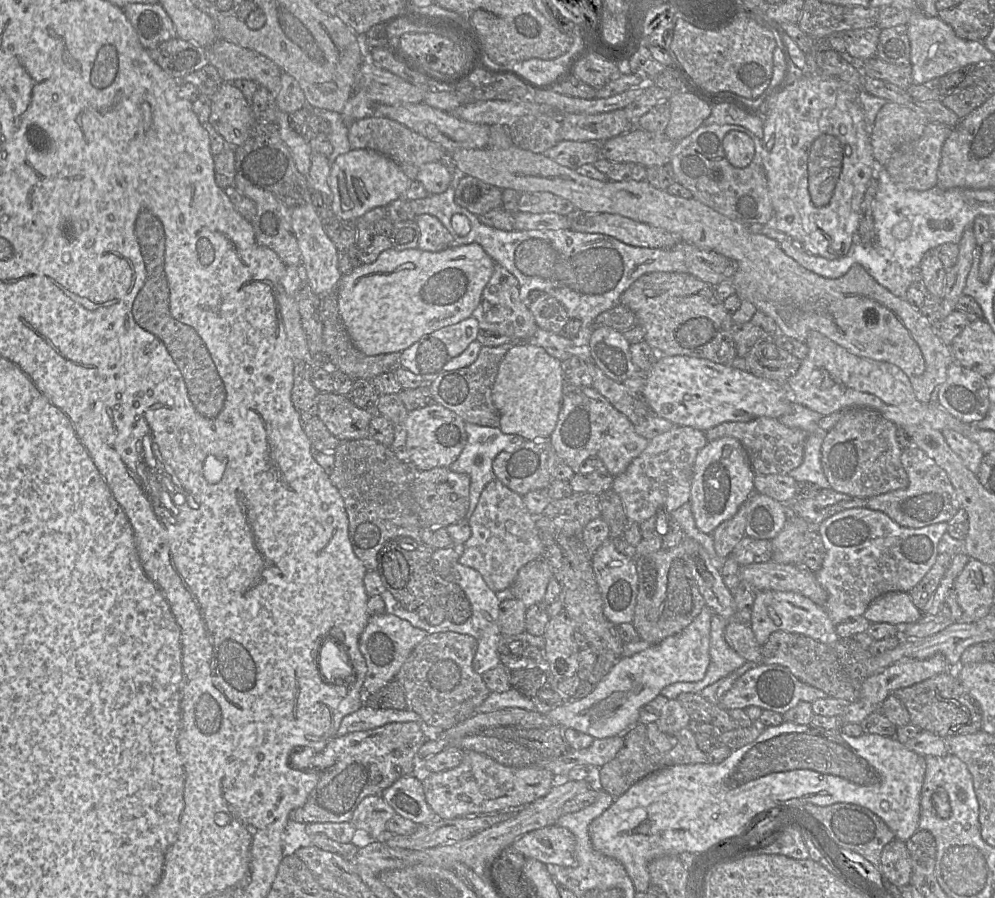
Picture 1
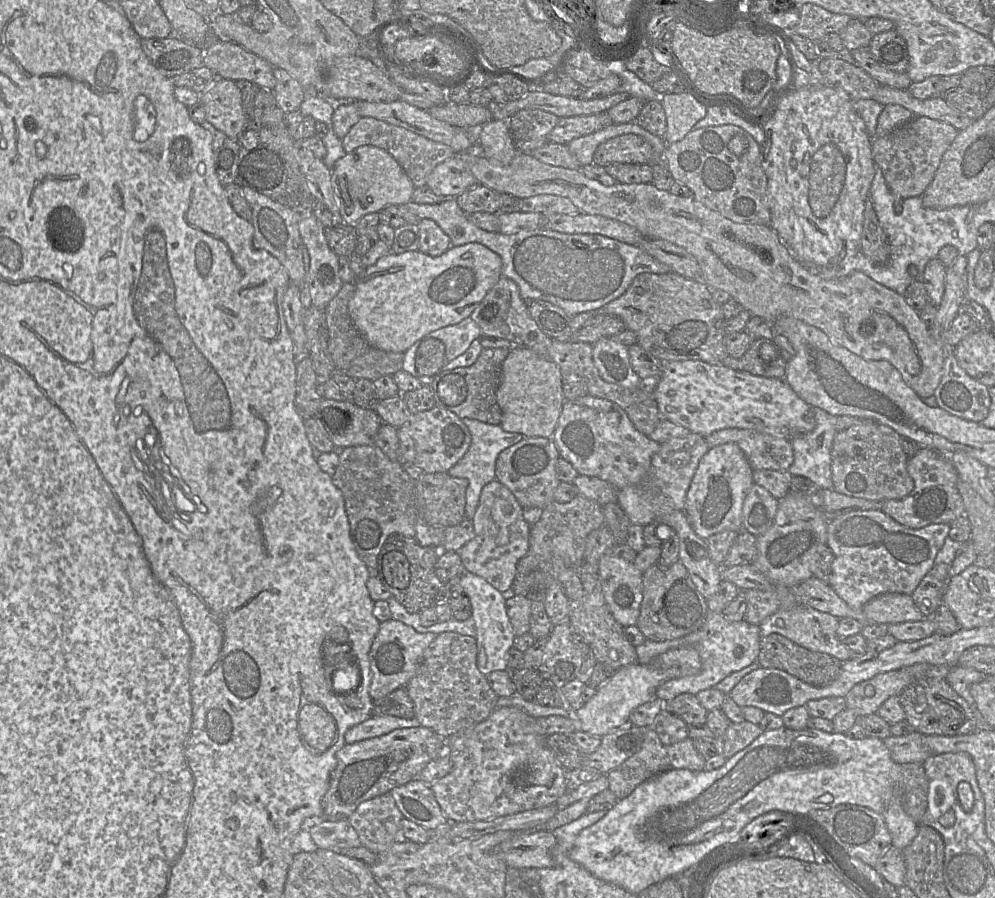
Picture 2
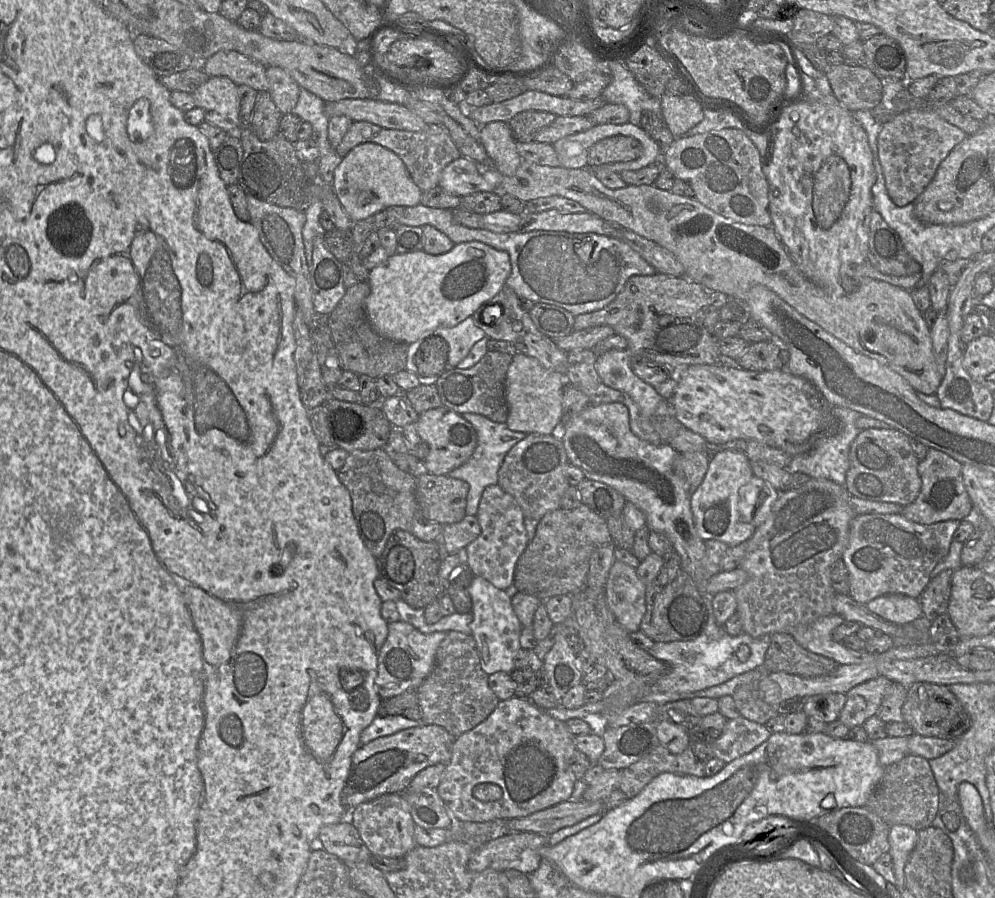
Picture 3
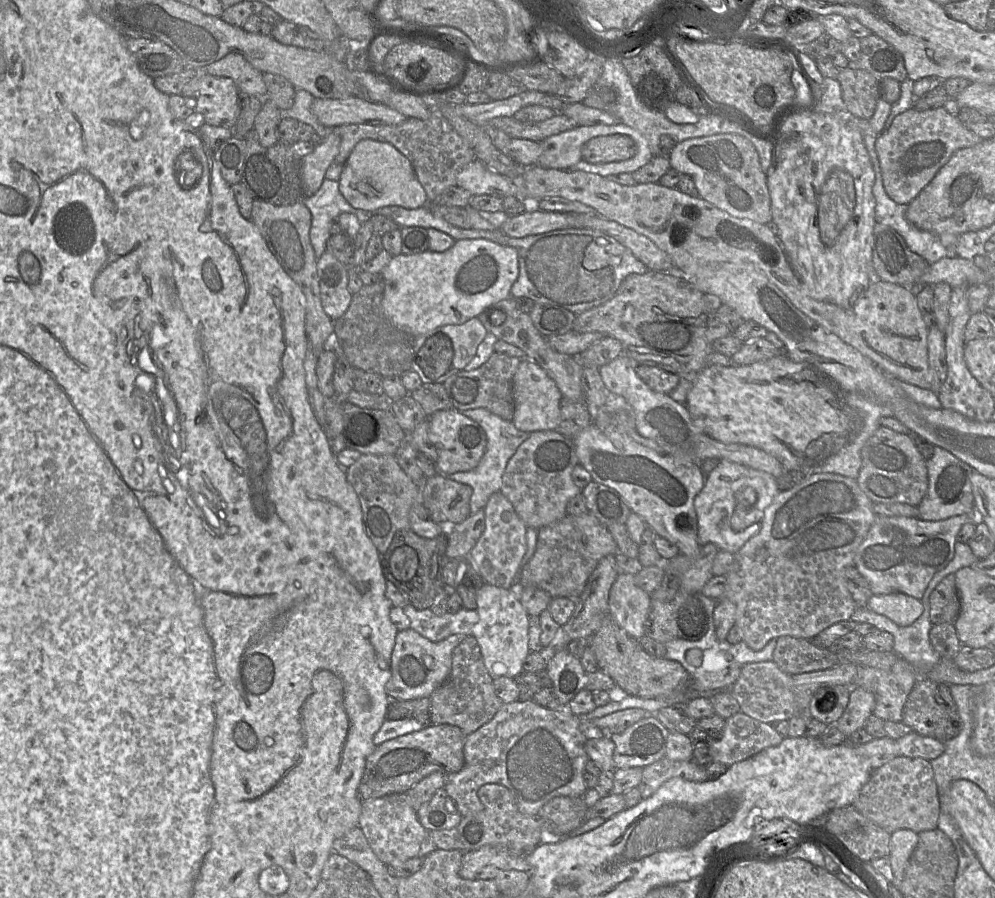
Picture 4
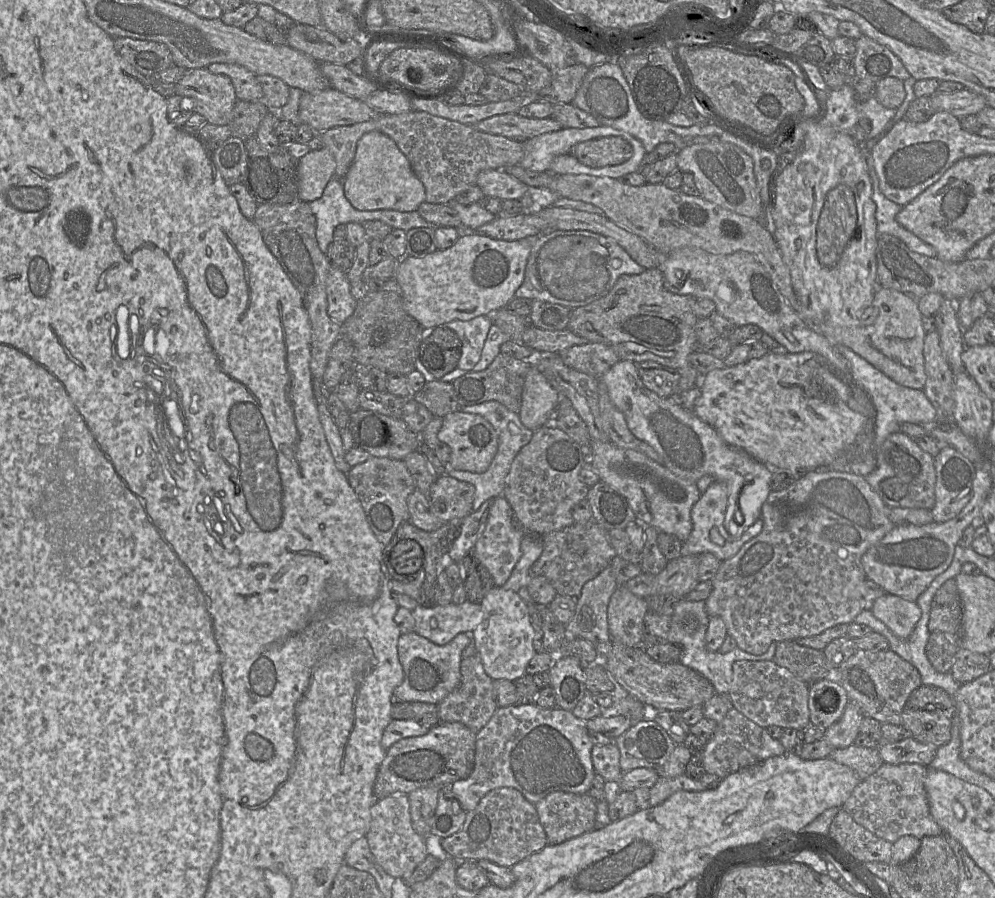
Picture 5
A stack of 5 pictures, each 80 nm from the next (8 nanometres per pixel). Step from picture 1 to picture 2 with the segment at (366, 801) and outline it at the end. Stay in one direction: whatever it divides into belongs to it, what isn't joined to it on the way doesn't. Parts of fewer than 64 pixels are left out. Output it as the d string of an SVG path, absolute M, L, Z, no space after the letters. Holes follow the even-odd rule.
M387 793L361 802L347 820L358 833L361 845L377 854L395 843L406 841L401 828L403 818L394 798Z

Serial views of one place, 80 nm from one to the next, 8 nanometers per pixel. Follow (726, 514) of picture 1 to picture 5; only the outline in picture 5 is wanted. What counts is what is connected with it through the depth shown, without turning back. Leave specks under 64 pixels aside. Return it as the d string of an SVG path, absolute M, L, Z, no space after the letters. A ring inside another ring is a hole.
M713 481L692 508L691 519L693 527L689 537L683 543L681 555L712 553L723 562L736 555L746 542L760 534L763 529L761 517L742 536L735 538L730 535L725 527L727 506L728 491L726 484L720 481Z

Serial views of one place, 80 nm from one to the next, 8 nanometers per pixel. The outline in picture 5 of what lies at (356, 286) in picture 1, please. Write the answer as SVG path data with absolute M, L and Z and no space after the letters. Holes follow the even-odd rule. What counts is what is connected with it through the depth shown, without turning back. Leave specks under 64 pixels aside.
M461 226L459 235L462 236L448 249L437 250L423 257L406 256L399 259L394 279L401 287L404 309L423 328L435 328L454 320L468 321L506 307L522 284L527 260L537 236L504 241L477 233L472 234L473 231Z

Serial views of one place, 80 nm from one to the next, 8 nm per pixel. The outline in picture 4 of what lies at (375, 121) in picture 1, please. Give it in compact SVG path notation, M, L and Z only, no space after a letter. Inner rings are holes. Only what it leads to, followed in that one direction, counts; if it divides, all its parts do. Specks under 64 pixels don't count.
M433 113L428 119L407 118L398 125L350 124L336 127L341 137L339 153L335 162L344 165L356 144L364 139L387 142L397 148L411 162L415 174L423 186L428 204L446 189L457 186L457 176L461 170L476 159L472 149L463 141L448 121Z

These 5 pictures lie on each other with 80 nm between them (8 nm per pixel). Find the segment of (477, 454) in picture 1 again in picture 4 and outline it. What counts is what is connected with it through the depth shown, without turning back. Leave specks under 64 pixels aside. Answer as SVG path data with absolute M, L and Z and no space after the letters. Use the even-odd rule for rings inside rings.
M476 408L460 411L464 416L476 421L485 431L487 444L485 453L478 466L470 471L456 472L446 477L469 485L473 492L470 499L470 513L474 514L484 509L489 497L501 491L502 477L509 459L515 454L518 447L529 438L531 433L518 430L512 421L503 420L485 408Z

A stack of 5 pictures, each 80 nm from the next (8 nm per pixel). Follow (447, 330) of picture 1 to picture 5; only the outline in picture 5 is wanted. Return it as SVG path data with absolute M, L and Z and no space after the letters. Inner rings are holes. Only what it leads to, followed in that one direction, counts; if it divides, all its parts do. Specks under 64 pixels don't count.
M486 315L477 316L468 321L454 320L438 327L453 330L462 342L462 352L457 368L470 372L481 358L481 353L489 329L492 326Z

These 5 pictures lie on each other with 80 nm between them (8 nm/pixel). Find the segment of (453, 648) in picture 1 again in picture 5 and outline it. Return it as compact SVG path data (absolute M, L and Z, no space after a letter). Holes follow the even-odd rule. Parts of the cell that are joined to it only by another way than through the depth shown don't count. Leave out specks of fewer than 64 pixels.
M474 640L462 652L460 672L460 684L437 704L439 718L441 722L459 722L478 732L488 723L498 707L493 697L493 680L484 670Z

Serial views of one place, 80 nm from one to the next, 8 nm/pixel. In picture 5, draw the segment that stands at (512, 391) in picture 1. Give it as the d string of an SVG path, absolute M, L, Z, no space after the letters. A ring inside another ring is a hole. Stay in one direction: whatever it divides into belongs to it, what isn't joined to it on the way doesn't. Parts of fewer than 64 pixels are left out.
M532 366L526 377L522 393L519 418L522 424L534 431L552 423L561 396L545 375Z

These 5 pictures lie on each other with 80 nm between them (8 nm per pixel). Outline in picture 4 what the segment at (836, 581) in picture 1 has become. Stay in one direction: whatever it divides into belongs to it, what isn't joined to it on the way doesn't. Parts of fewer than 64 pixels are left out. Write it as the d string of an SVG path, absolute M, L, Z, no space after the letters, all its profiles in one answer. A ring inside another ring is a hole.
M975 513L940 521L877 516L856 552L854 567L868 582L872 595L902 593L920 600L934 574L953 559L960 529L972 521L979 522Z

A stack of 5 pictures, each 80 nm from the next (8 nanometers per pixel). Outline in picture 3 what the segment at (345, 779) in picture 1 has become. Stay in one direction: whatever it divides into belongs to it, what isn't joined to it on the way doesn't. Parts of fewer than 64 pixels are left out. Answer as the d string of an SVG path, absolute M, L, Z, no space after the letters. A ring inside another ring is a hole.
M426 724L407 728L388 736L382 736L361 745L352 755L350 771L341 793L344 806L350 810L363 802L368 802L384 794L407 791L412 779L424 768L435 765L447 765L451 759L452 747L455 737L445 728Z

